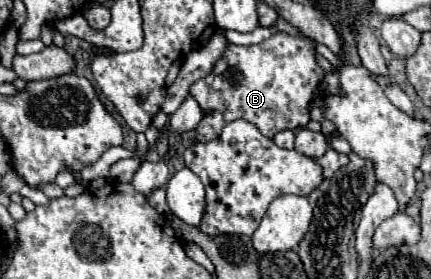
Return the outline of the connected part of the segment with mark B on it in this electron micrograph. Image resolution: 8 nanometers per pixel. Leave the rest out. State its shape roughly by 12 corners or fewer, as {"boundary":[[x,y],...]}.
{"boundary":[[309,39],[229,45],[191,85],[197,141],[235,119],[269,139],[309,123]]}

